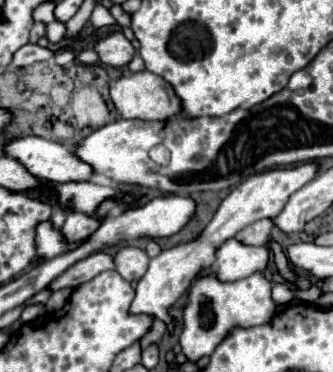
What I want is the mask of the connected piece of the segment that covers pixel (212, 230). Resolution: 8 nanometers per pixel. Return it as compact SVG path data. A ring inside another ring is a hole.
M304 163L298 167L290 167L290 169L270 169L264 173L256 173L248 177L242 185L234 187L230 195L220 203L212 221L204 227L204 231L196 239L188 243L180 243L172 249L166 249L150 261L146 275L136 285L136 297L132 301L130 311L136 315L148 313L168 323L170 321L168 309L192 285L192 281L200 275L200 271L212 267L212 263L216 261L216 249L220 249L224 241L232 239L240 229L248 227L250 223L260 221L264 217L276 217L282 211L284 203L290 199L290 195L296 193L300 187L304 187L314 177L316 177L316 165Z

